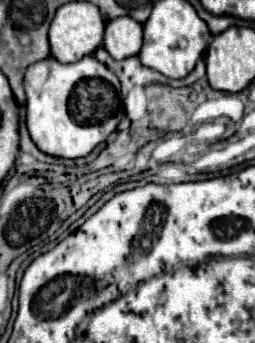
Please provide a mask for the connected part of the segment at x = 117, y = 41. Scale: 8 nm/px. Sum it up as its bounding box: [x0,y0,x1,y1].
[104,16,142,60]

